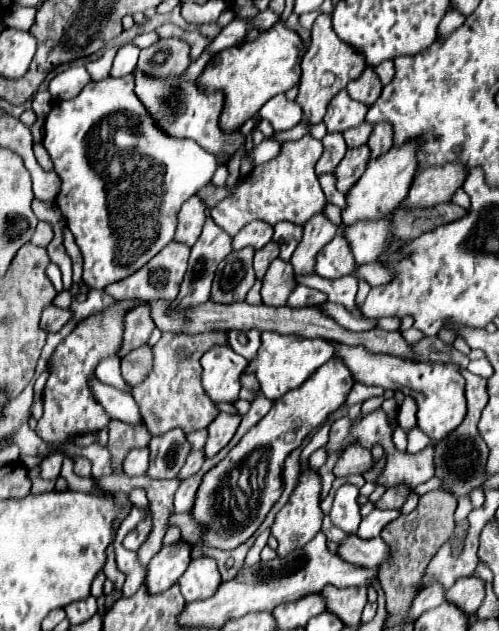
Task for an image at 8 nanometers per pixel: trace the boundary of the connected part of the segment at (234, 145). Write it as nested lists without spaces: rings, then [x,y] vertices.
[[[201,54],[195,62],[191,62],[187,72],[179,78],[157,80],[157,78],[149,78],[143,72],[135,70],[135,94],[139,96],[139,100],[145,104],[145,108],[151,112],[151,116],[157,120],[157,124],[165,132],[169,132],[173,136],[191,138],[213,154],[225,152],[225,154],[229,154],[227,156],[227,160],[229,160],[231,154],[243,144],[245,138],[239,136],[239,132],[229,134],[229,136],[221,134],[221,130],[217,126],[217,120],[219,120],[219,114],[221,114],[223,96],[221,94],[203,94],[195,88],[195,78],[201,74],[201,70],[209,62],[209,58],[211,58],[209,54]]]

